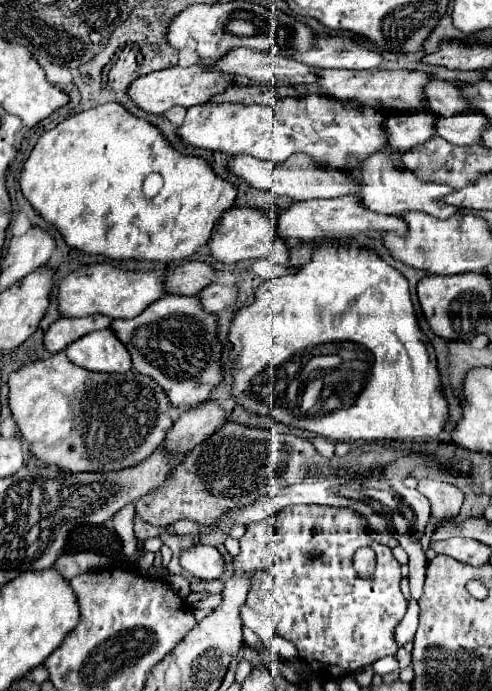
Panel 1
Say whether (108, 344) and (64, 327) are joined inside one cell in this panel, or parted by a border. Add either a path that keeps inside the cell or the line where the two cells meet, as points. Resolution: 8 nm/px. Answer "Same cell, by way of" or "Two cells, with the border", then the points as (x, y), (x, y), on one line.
Two cells, with the border (64, 351), (71, 342), (86, 336), (89, 332), (110, 329)

